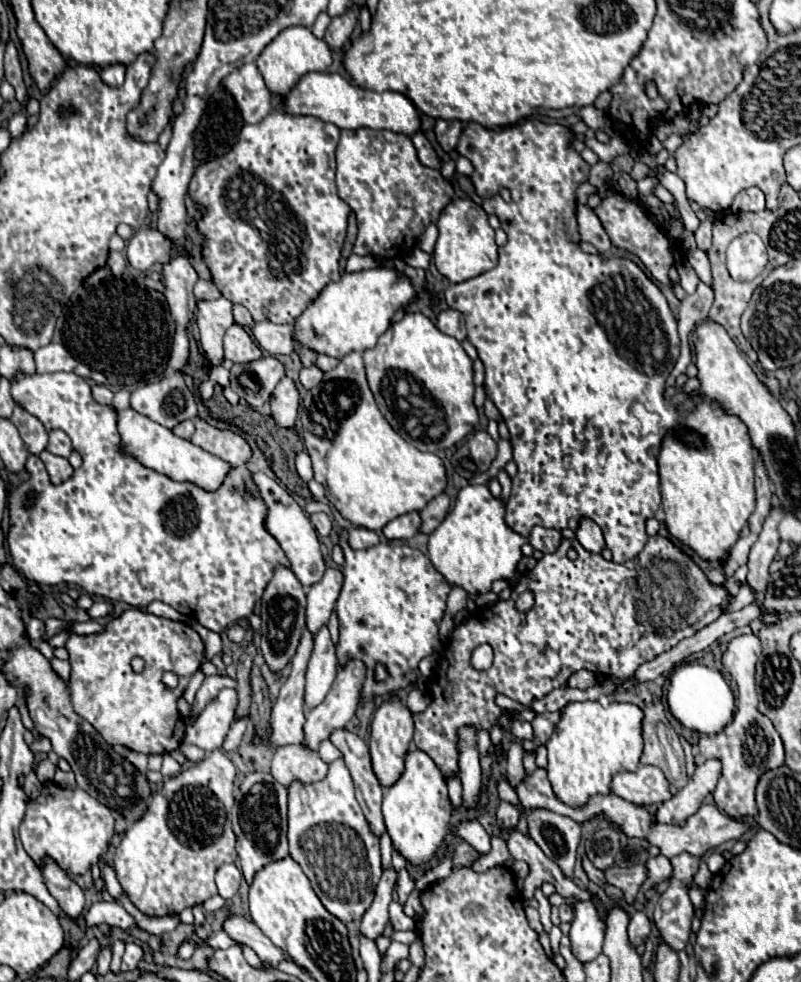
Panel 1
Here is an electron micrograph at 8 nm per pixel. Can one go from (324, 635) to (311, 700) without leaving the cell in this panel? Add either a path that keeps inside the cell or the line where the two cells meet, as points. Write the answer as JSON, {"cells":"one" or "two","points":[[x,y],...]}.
{"cells":"one","points":[[316,670]]}

